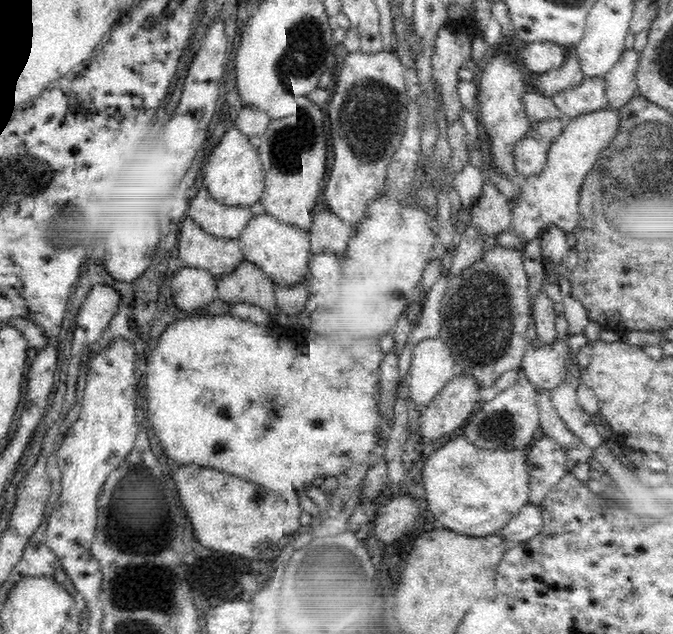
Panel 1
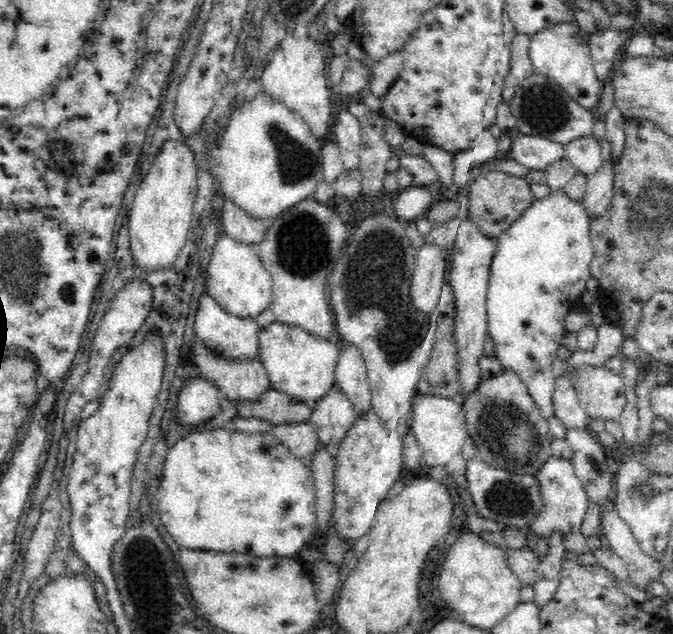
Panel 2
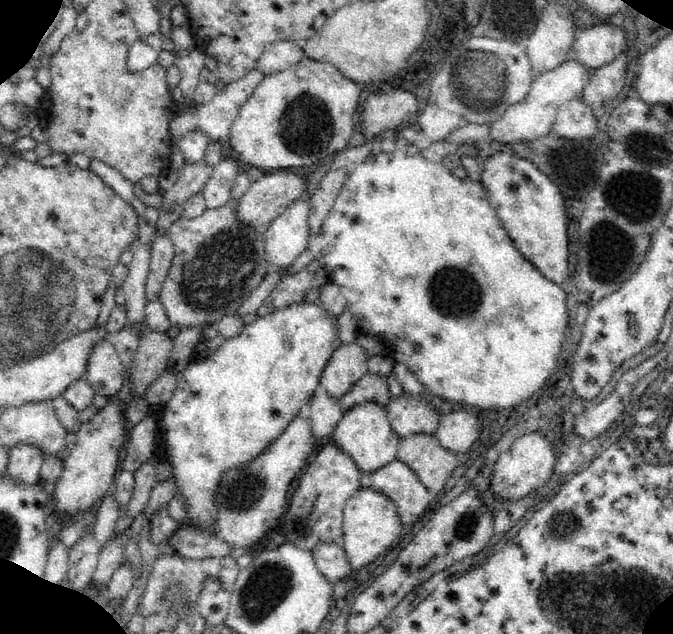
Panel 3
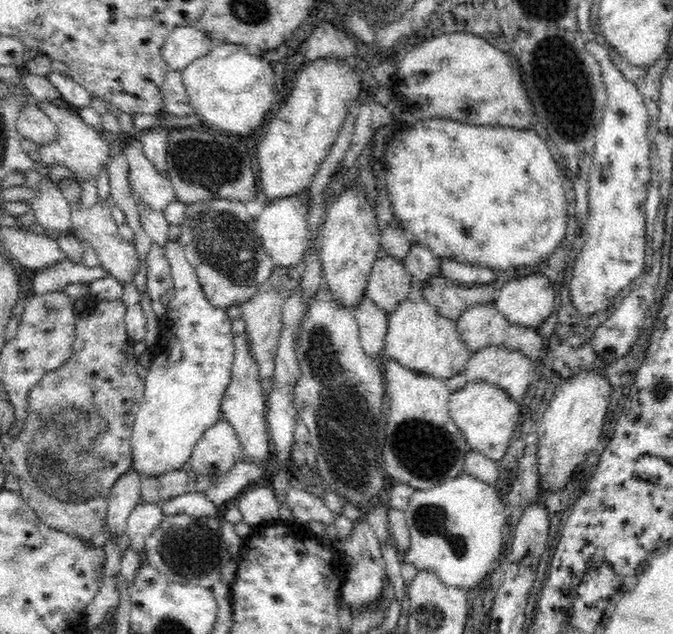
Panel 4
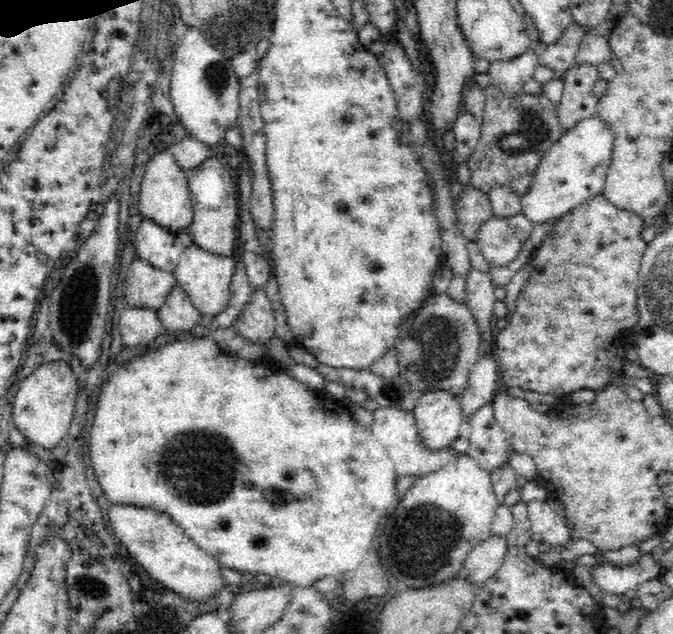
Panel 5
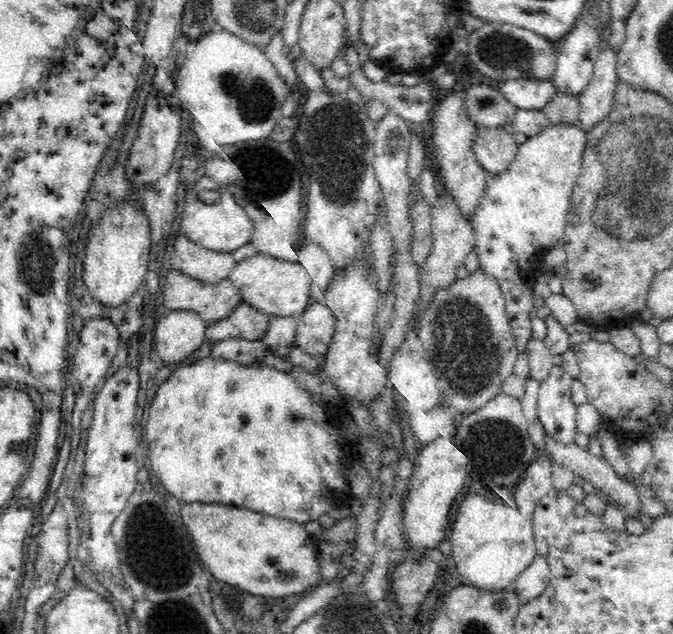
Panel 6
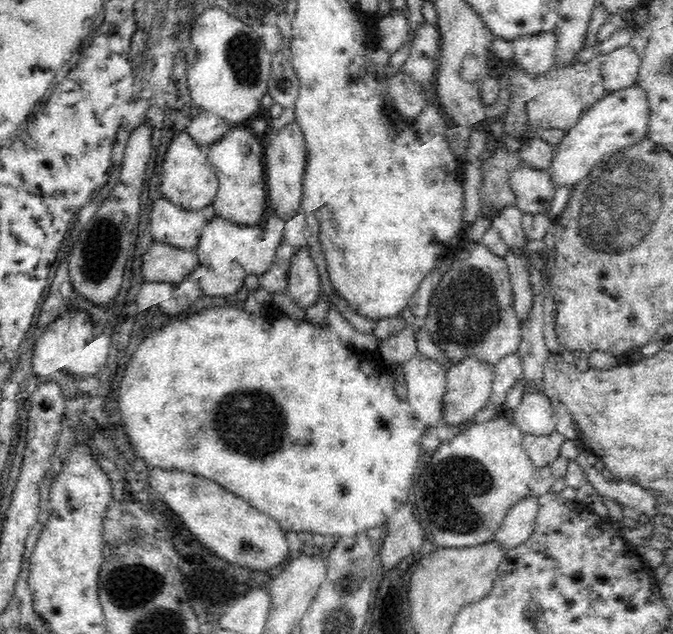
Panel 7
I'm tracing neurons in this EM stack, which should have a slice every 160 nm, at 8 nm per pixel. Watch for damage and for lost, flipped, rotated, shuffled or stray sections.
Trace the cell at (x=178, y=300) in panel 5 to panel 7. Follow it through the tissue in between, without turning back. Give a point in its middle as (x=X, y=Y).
(x=222, y=276)

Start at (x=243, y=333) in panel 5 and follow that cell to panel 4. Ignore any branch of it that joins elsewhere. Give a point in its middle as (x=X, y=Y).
(x=388, y=285)

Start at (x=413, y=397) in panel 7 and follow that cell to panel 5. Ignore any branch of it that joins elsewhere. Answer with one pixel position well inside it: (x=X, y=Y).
(x=396, y=428)

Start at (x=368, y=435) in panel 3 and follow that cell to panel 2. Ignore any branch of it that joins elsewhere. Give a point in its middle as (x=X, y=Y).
(x=302, y=365)

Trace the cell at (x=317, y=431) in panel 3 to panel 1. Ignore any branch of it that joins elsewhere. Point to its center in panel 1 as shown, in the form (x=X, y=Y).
(x=329, y=235)

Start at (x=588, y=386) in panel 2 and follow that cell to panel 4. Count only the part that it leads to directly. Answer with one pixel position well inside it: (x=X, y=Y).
(x=95, y=225)

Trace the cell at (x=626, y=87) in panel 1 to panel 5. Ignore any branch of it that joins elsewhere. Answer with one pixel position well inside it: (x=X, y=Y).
(x=579, y=101)

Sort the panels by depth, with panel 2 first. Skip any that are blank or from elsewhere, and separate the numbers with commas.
2, 4, 6, 1, 3, 7, 5

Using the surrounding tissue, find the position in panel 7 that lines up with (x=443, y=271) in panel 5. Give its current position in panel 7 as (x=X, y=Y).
(x=486, y=218)

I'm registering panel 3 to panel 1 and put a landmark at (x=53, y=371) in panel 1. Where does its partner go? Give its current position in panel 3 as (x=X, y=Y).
(x=639, y=414)

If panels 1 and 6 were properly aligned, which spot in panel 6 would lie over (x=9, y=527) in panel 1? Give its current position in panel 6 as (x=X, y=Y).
(x=42, y=566)

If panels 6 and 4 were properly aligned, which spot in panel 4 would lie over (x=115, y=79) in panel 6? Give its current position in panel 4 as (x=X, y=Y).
(x=568, y=555)

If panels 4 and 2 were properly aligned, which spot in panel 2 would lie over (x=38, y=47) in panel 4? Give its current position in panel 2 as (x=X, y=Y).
(x=662, y=608)

